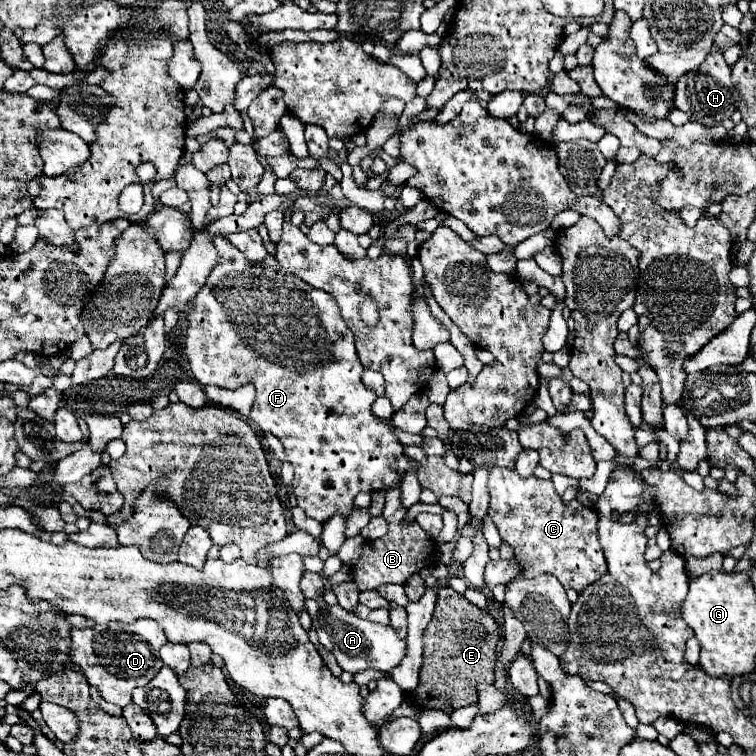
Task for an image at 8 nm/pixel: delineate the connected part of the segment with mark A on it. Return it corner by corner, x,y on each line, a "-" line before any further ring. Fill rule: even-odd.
340,605
322,607
320,617
312,621
312,627
318,631
320,643
334,653
338,665
354,675
366,669
392,671
406,657
406,641
398,637
394,627
358,619
354,613
344,611

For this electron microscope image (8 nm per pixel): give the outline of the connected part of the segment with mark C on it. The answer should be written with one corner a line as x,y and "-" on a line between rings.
504,467
490,469
488,491
490,491
488,515
498,527
502,539
514,547
516,557
524,563
524,577
536,577
536,575
548,573
548,575
558,577
558,581
564,587
570,587
582,593
590,583
598,581
606,573
606,559
598,543
598,515
594,507
580,505
578,501
572,501
566,507
560,495
554,491
552,481
520,479
520,475
516,475
514,469
504,469

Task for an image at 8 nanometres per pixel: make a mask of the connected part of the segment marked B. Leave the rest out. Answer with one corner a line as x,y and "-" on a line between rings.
400,487
388,489
382,517
388,521
390,529
384,537
376,539
376,541
366,541
360,559
352,565
352,581
358,585
360,591
378,589
380,585
386,585
386,583
404,585
410,575
436,563
436,543
416,521
404,523
406,513
408,513
408,509
400,501

